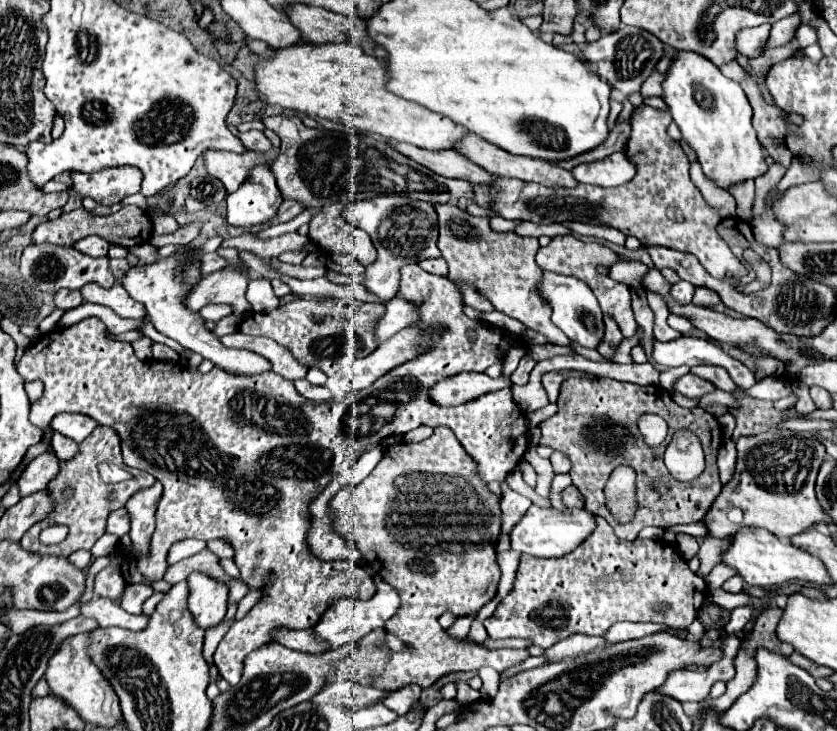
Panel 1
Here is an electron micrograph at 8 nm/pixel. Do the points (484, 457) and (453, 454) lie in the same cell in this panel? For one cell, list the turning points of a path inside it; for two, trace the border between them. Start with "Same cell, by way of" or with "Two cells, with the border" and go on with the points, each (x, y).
Two cells, with the border (434, 429), (437, 426), (443, 425), (448, 426), (453, 431), (461, 446), (469, 454), (470, 459), (476, 464), (477, 476), (487, 484)

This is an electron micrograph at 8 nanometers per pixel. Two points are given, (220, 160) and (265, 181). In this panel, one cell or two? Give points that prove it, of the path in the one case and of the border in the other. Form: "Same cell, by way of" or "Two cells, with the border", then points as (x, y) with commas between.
Two cells, with the border (228, 193), (233, 193), (237, 190), (248, 178), (249, 170), (254, 165), (258, 163), (270, 165)

